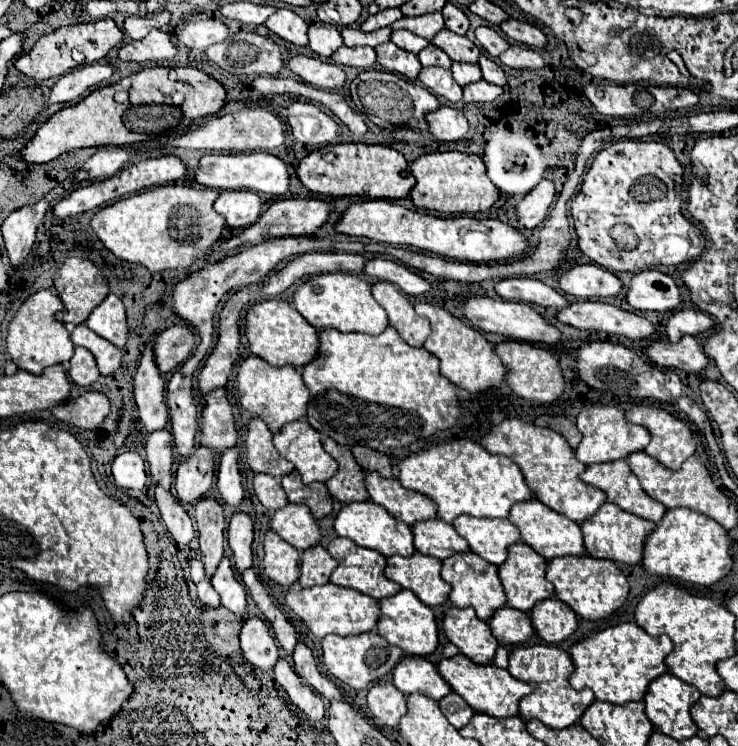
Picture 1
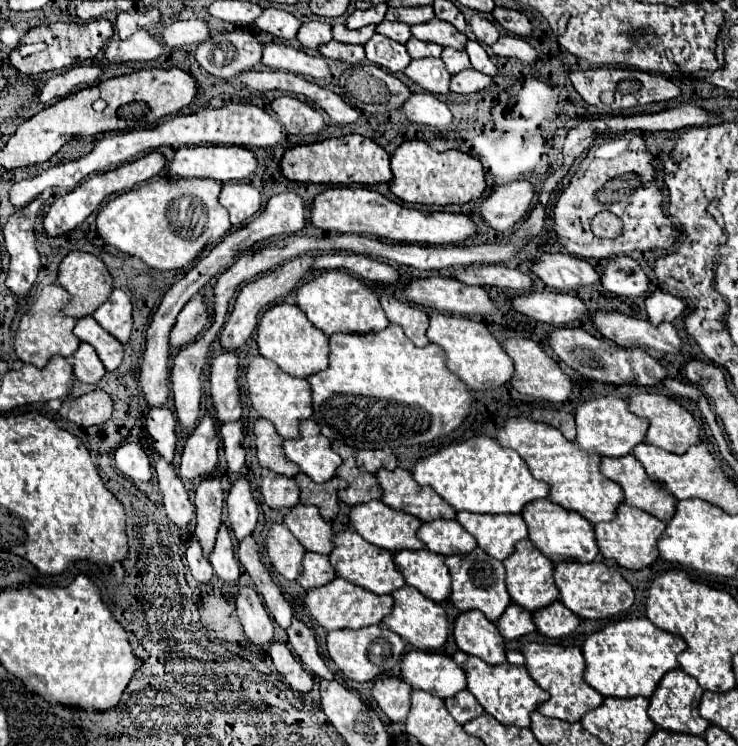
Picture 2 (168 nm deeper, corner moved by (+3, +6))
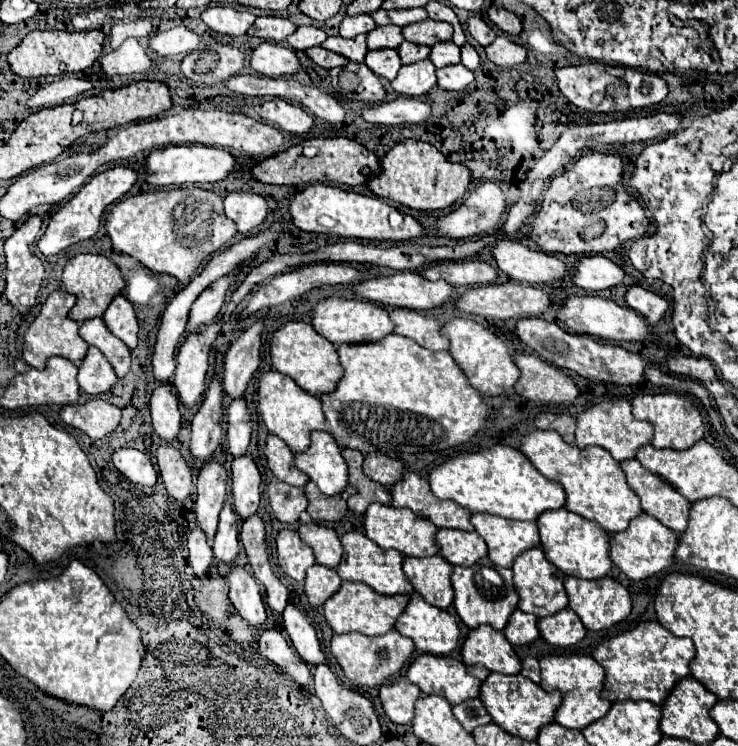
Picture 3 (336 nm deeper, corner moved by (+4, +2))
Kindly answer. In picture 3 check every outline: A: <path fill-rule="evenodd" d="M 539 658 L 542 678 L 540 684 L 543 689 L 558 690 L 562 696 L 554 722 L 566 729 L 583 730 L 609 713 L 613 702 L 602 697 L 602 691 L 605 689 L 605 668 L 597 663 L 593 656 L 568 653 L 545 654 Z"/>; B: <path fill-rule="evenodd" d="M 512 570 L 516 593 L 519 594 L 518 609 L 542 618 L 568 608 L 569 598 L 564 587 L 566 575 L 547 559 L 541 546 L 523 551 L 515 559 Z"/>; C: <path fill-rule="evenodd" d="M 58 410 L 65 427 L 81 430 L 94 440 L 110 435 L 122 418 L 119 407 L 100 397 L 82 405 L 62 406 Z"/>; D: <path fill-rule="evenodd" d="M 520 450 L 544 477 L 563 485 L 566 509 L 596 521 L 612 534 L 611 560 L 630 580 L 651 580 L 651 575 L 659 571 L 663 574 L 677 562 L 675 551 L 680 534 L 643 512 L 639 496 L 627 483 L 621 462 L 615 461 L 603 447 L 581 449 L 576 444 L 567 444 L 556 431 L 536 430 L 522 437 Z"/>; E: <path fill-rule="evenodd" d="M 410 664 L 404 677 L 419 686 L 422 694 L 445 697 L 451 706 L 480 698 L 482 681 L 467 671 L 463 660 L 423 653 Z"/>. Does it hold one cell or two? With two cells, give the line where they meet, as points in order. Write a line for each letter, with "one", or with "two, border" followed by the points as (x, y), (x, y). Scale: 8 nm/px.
A: one
B: one
C: one
D: two, border (644, 512), (635, 516), (628, 523), (625, 530), (612, 534)
E: one

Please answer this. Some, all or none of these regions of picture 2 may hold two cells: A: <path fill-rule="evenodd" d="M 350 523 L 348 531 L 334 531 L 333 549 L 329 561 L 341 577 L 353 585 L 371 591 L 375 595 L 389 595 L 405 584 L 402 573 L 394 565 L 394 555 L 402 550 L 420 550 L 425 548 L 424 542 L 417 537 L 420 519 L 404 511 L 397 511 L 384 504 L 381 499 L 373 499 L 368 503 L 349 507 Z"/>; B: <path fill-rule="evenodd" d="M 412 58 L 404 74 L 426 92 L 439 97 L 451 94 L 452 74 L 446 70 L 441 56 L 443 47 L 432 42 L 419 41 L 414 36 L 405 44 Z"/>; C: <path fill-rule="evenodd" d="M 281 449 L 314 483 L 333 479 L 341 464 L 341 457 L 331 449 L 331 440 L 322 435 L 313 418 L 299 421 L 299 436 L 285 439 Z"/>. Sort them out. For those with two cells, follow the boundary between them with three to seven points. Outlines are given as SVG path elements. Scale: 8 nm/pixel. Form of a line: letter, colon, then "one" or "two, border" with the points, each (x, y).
A: two, border (348, 527), (350, 526), (364, 539), (382, 548), (387, 548), (394, 554)
B: two, border (412, 58), (426, 56), (440, 58)
C: one

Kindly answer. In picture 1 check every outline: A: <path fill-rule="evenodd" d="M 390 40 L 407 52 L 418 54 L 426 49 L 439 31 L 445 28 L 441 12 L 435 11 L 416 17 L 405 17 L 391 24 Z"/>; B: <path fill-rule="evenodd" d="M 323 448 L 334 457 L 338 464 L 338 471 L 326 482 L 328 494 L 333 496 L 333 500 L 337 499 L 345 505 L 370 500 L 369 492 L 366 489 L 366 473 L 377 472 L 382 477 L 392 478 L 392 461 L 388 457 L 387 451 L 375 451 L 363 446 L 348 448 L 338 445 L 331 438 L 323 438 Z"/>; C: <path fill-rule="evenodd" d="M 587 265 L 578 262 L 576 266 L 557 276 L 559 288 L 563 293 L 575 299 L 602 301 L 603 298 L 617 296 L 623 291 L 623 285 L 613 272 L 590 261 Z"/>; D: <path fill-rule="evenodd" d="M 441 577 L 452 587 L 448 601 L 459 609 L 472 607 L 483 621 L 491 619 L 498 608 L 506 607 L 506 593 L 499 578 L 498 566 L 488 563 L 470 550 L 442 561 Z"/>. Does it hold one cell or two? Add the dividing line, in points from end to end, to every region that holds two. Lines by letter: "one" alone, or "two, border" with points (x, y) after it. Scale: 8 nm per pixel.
A: two, border (392, 30), (411, 30), (429, 40)
B: two, border (351, 448), (354, 460), (366, 472)
C: one
D: one

